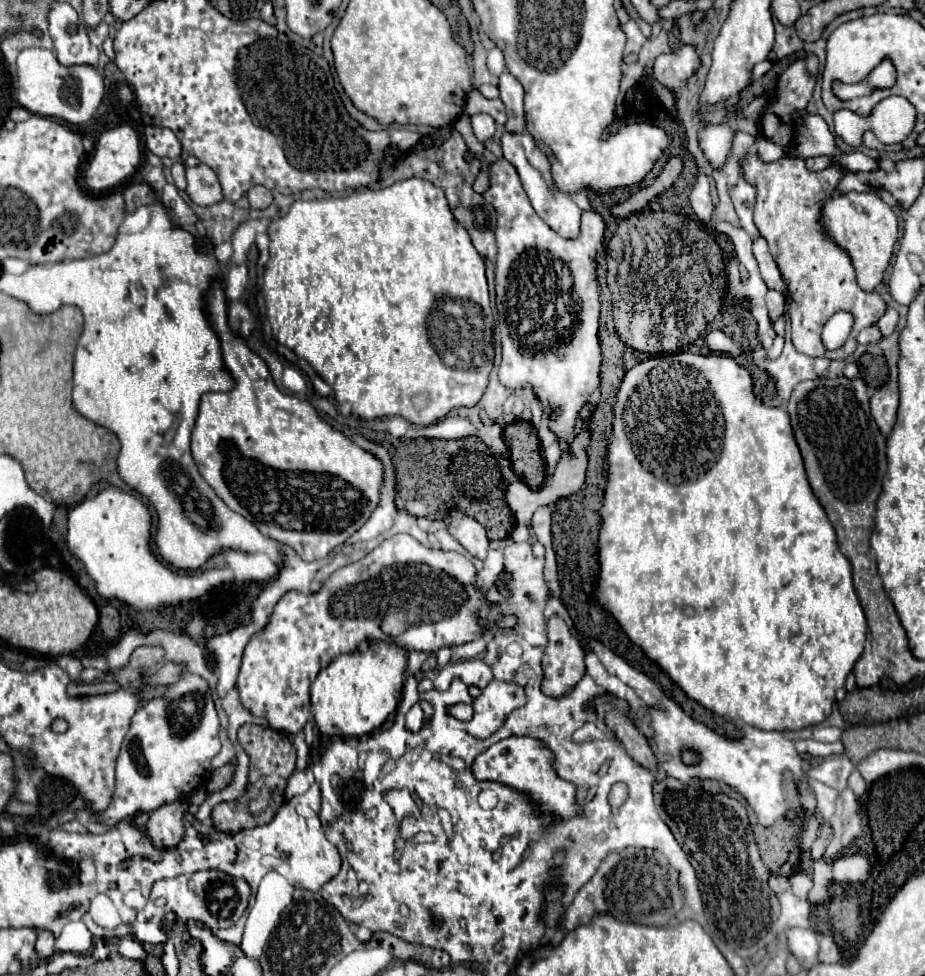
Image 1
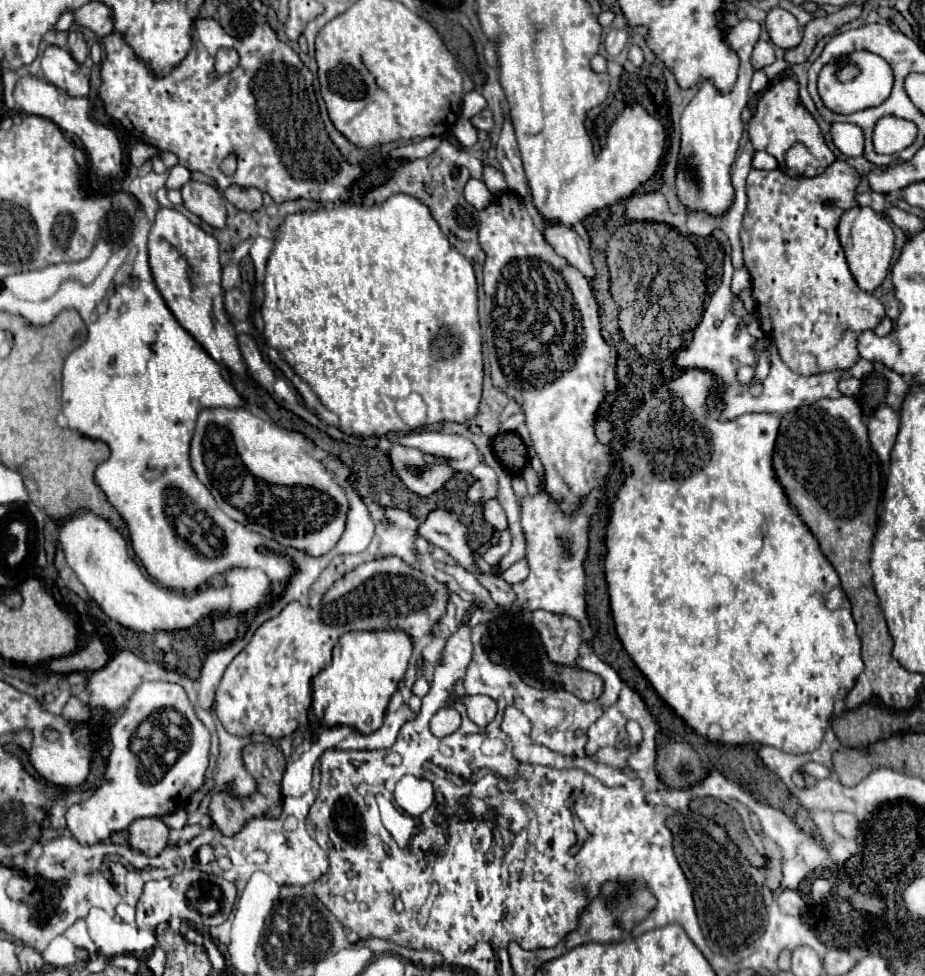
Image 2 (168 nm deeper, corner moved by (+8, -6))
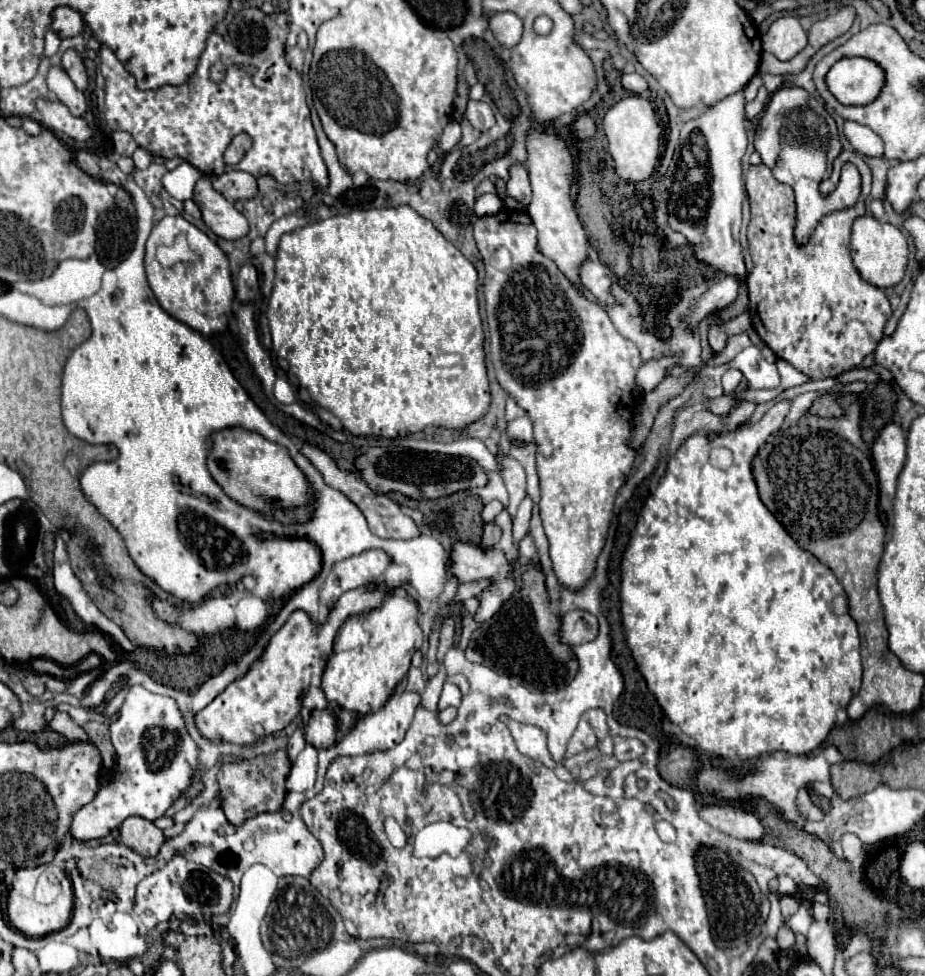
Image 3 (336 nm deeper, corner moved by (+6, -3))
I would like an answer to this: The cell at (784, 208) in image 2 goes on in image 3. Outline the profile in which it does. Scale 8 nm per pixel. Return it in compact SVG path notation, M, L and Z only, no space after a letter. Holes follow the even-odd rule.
M842 151L834 161L832 175L820 183L820 191L828 195L836 189L840 181L840 169L844 163L854 163L862 175L860 199L850 209L836 211L822 217L818 221L818 227L810 235L808 243L804 245L798 245L794 239L792 227L796 227L796 203L794 203L792 187L780 183L772 175L770 167L766 167L764 163L750 167L746 175L746 191L750 199L750 211L752 211L746 235L748 235L748 251L754 261L754 269L746 277L748 291L750 291L748 313L752 317L752 327L758 331L760 339L774 351L776 357L788 361L792 367L796 367L810 379L826 379L826 377L834 377L834 375L840 375L844 371L858 367L864 361L864 357L870 355L876 349L878 341L884 337L882 329L892 315L892 307L884 291L866 283L858 275L850 257L850 227L856 217L866 213L864 203L866 203L866 197L870 195L870 185L872 185L870 167L854 151Z

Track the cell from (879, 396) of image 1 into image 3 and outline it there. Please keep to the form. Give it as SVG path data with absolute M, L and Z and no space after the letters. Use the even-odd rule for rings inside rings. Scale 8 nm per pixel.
M892 421L882 427L872 445L872 461L880 481L880 505L884 511L890 511L896 479L906 461L906 433L900 423Z

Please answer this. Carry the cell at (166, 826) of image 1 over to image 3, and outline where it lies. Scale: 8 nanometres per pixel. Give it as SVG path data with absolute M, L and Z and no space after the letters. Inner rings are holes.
M128 817L120 825L120 841L142 857L154 857L158 855L166 837L152 821L144 817Z

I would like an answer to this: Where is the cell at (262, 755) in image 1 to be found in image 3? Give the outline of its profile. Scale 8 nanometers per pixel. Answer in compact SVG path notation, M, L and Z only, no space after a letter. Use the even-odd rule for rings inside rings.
M276 751L270 755L258 755L242 763L222 765L218 771L220 783L220 805L226 819L232 825L242 825L246 819L264 813L264 811L278 811L286 799L286 777L290 771L290 759L286 751Z

